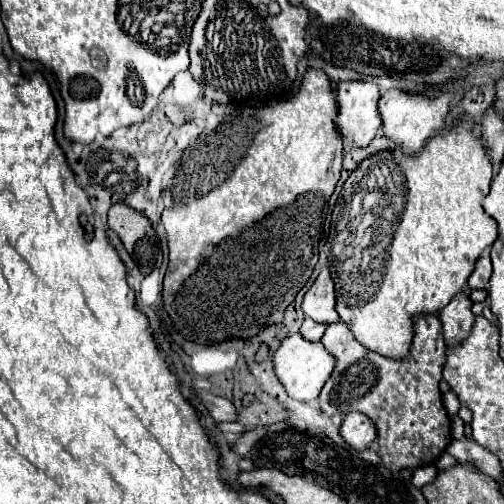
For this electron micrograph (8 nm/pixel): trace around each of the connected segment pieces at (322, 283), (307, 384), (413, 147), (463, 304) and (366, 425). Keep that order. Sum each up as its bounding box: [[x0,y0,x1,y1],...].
[[302,267,340,323],[274,333,334,403],[378,87,454,153],[440,289,476,345],[340,413,376,451]]

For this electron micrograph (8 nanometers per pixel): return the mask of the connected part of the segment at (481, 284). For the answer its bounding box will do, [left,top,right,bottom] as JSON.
[470,249,492,289]

